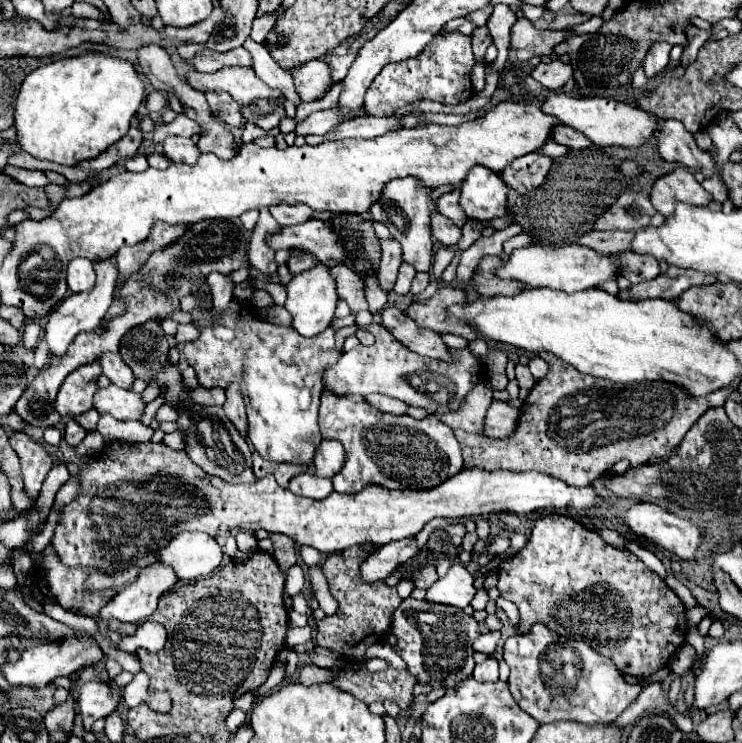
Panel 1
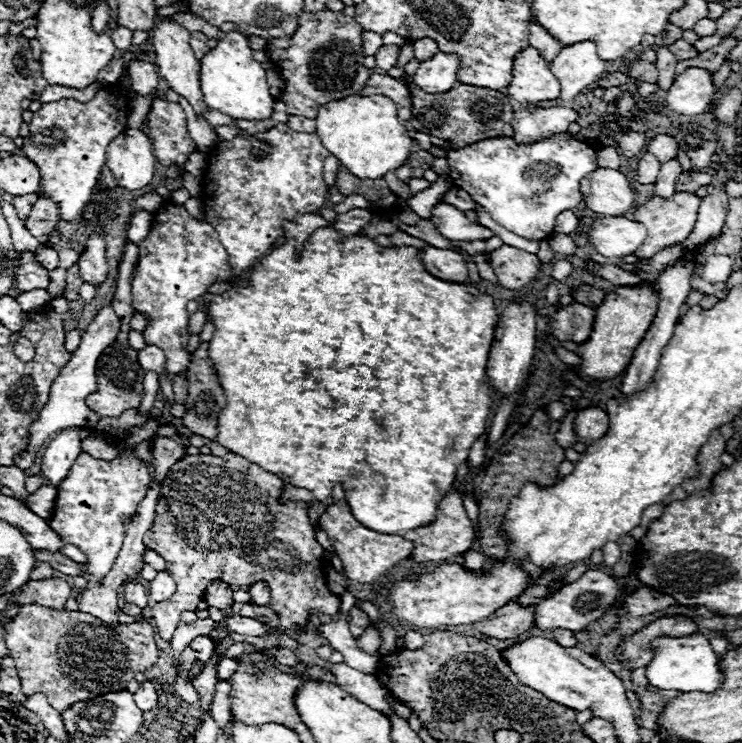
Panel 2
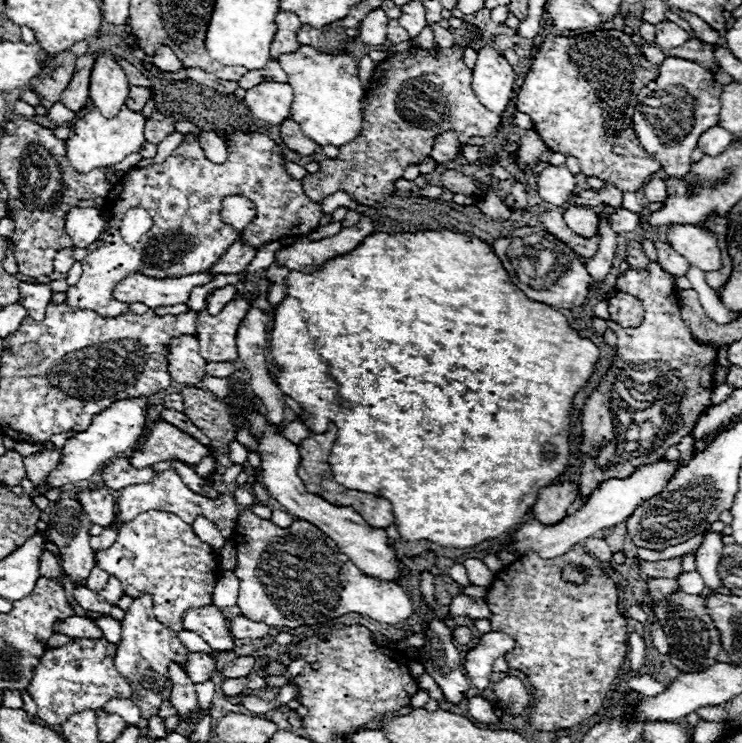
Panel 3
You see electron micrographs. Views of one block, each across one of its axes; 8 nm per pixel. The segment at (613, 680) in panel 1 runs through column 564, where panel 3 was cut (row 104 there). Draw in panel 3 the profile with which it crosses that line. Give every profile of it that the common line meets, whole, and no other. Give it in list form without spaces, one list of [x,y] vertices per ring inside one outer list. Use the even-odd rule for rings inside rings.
[[[670,56],[658,68],[658,80],[638,92],[634,130],[642,148],[662,164],[668,176],[684,176],[690,172],[690,154],[700,134],[718,126],[722,86],[714,80],[710,70],[690,60]]]

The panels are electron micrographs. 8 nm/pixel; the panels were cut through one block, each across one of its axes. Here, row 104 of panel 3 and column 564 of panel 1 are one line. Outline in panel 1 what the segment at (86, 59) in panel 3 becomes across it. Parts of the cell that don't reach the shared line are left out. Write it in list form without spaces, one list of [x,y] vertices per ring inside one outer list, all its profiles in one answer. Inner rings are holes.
[[[552,60],[548,64],[538,64],[532,72],[532,78],[536,82],[540,82],[542,86],[550,88],[550,90],[558,90],[566,84],[566,80],[572,76],[572,66],[562,64],[560,60]]]

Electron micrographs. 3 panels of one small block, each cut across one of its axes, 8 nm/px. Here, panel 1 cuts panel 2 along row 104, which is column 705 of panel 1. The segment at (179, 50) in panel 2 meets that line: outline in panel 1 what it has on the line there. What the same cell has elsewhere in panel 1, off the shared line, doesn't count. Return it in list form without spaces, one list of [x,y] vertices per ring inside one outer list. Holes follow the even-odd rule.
[[[676,168],[654,182],[650,202],[662,216],[668,218],[674,214],[676,202],[706,206],[712,202],[712,196],[694,180],[694,176],[686,168]]]

